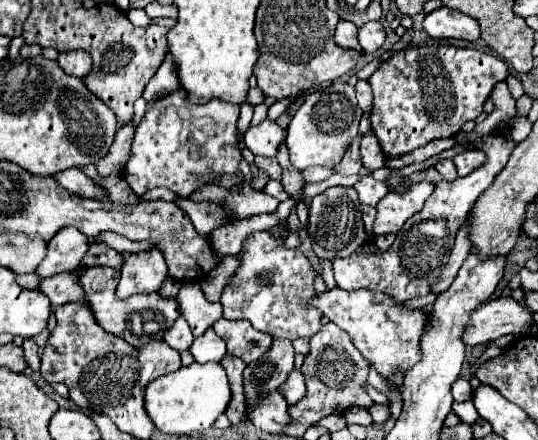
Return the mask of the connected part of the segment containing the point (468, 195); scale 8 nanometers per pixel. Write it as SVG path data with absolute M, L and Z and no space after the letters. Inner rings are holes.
M498 134L484 136L476 142L476 148L486 152L488 160L484 166L476 168L464 178L458 178L456 182L440 182L436 184L432 196L426 200L424 208L416 212L412 218L406 220L406 224L396 234L394 244L390 250L382 252L374 244L368 244L368 248L360 248L354 254L346 258L336 258L334 264L334 276L336 284L342 290L380 290L390 296L394 296L398 302L406 302L418 296L428 296L428 288L432 288L432 280L440 276L440 268L444 268L444 260L448 260L448 252L452 250L456 232L460 224L466 220L468 212L472 210L472 204L476 204L478 196L492 184L496 174L504 168L508 162L508 156L512 154L514 142L500 138ZM436 222L440 224L440 230L436 230Z

